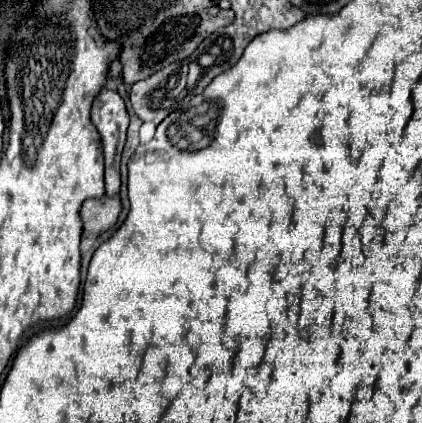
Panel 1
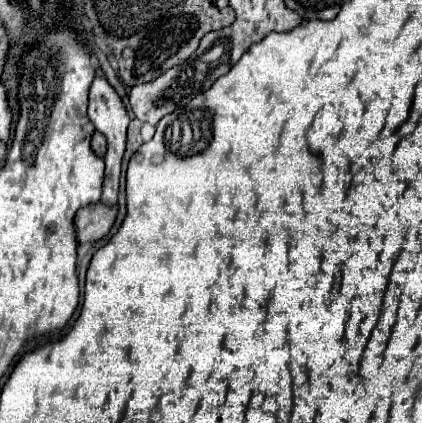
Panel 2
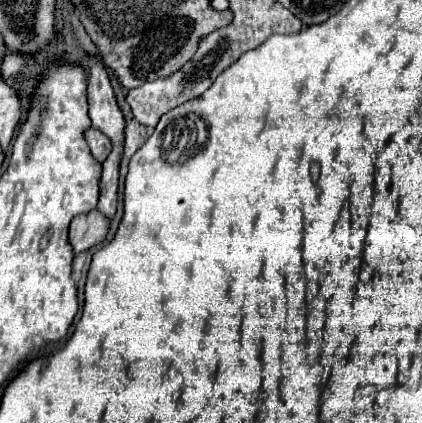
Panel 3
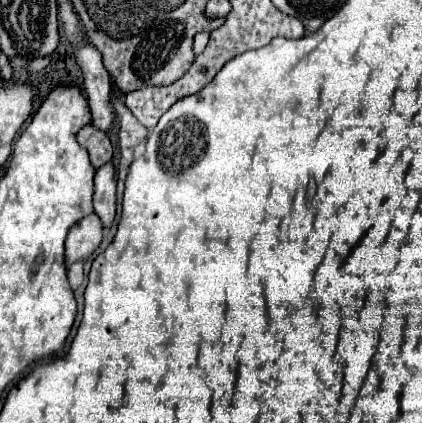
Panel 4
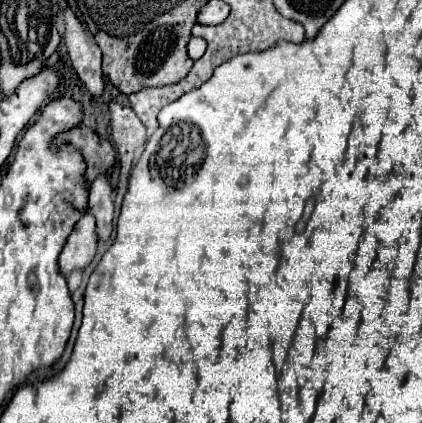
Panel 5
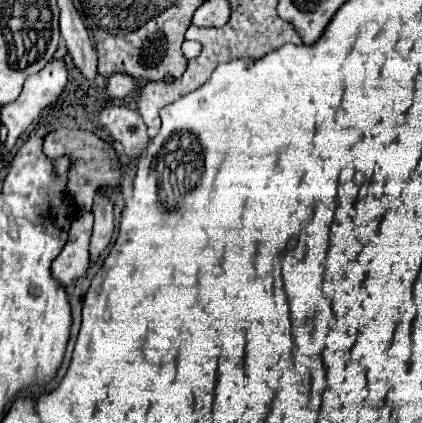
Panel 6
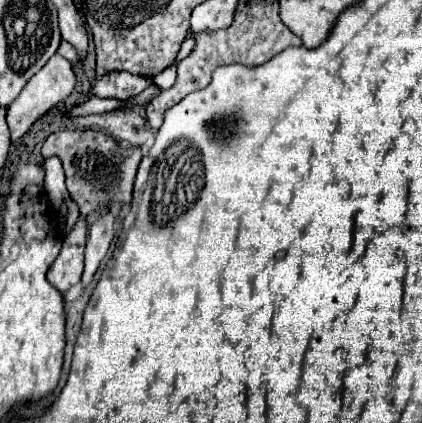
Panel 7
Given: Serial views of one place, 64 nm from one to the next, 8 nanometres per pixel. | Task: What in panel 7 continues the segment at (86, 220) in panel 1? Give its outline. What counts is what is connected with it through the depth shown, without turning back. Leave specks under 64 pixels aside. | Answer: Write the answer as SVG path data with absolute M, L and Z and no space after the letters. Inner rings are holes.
M80 218L76 228L64 238L62 250L48 270L48 282L66 294L74 284L80 282L84 270L84 240L86 240L86 220Z

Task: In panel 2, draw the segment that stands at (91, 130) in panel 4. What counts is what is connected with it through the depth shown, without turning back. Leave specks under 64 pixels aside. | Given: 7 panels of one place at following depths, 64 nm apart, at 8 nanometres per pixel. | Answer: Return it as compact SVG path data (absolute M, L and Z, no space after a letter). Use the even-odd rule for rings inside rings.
M94 132L94 134L92 134L92 150L94 150L94 154L102 158L102 156L106 154L106 148L108 148L106 138L104 138L100 132Z

